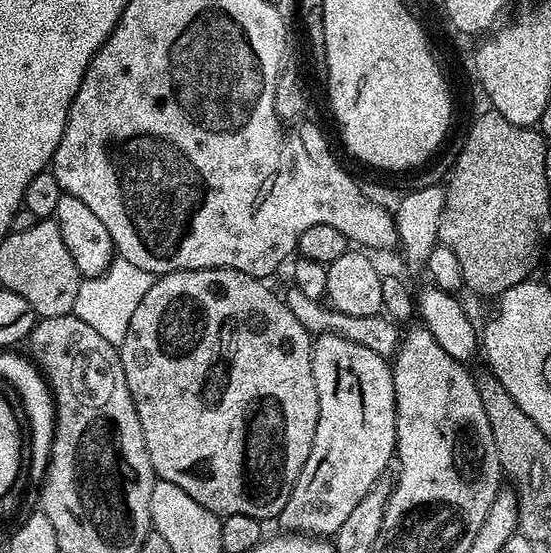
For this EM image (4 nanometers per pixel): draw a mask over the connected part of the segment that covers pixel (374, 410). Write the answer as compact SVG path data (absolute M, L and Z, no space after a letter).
M334 333L313 337L311 367L315 391L319 391L319 423L311 455L307 455L307 463L303 463L303 471L299 471L299 479L275 521L282 530L298 535L335 535L394 460L397 404L393 370L375 351Z

